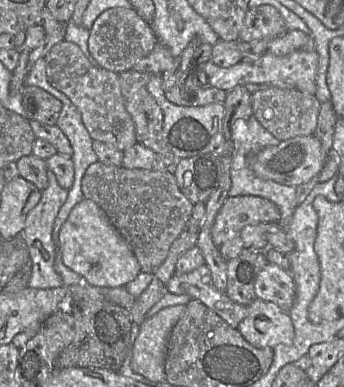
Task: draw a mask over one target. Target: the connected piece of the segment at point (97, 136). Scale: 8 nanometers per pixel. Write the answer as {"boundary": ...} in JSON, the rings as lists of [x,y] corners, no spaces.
{"boundary":[[[63,40],[44,57],[48,82],[65,94],[81,113],[83,124],[93,140],[122,152],[137,143],[135,125],[125,108],[119,74],[93,66],[76,44]]]}

